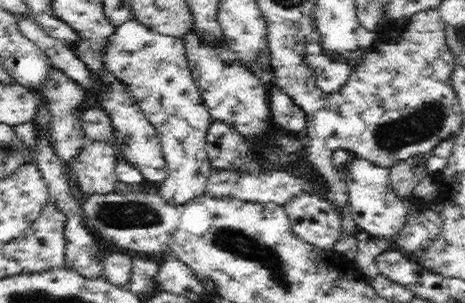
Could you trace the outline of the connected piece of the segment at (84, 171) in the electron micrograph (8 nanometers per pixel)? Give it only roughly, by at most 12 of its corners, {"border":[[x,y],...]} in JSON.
{"border":[[93,141],[74,162],[84,197],[109,196],[119,183],[118,149]]}

